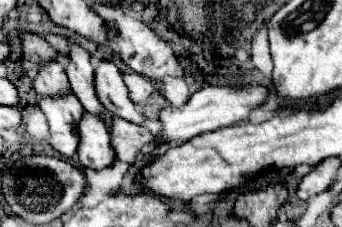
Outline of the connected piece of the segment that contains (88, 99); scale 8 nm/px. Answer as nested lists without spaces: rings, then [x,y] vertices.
[[[70,40],[70,52],[68,52],[68,68],[66,68],[66,74],[68,74],[68,80],[70,80],[70,86],[74,90],[74,94],[78,96],[78,100],[82,102],[82,106],[88,110],[88,112],[102,112],[102,114],[108,114],[102,104],[98,102],[96,98],[96,92],[94,92],[94,68],[90,64],[90,54],[80,48],[76,42]]]

